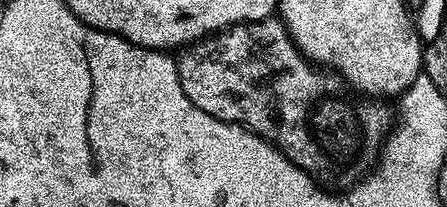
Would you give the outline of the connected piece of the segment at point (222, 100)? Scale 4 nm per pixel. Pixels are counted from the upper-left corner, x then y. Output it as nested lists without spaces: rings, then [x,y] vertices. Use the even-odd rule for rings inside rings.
[[[279,18],[254,20],[248,24],[235,24],[223,32],[208,36],[206,40],[200,40],[198,44],[190,45],[178,57],[177,63],[179,65],[179,77],[181,78],[181,90],[185,90],[185,98],[189,98],[189,102],[193,102],[193,106],[205,110],[205,114],[223,120],[226,124],[240,124],[242,128],[248,128],[250,132],[255,132],[261,139],[274,144],[284,156],[288,156],[301,170],[310,172],[311,179],[327,190],[346,190],[364,179],[367,173],[376,167],[379,153],[382,152],[384,143],[393,127],[392,109],[390,112],[383,105],[386,103],[382,99],[368,94],[360,95],[338,72],[328,70],[323,66],[316,66],[312,61],[308,60],[300,52],[299,47],[295,45],[295,39],[289,34],[286,24]]]

